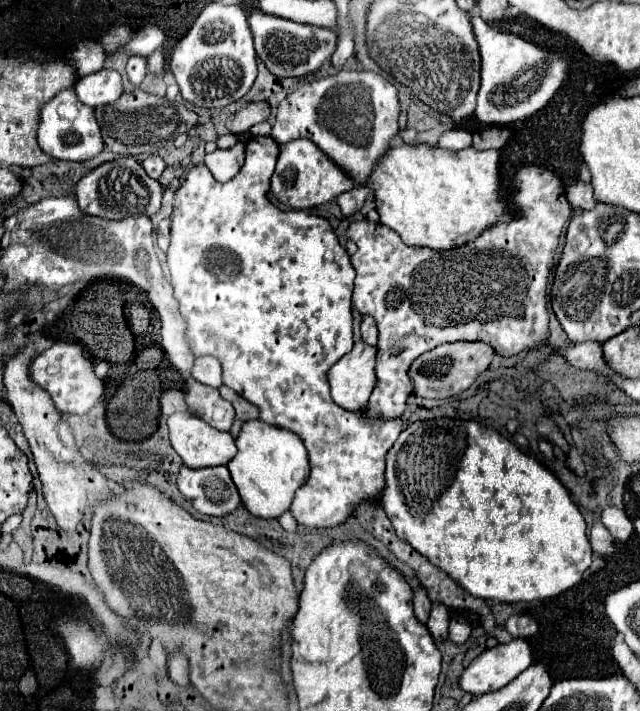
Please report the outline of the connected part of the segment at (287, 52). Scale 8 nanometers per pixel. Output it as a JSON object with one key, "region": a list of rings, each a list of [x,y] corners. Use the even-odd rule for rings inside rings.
{"region":[[[261,10],[251,12],[249,26],[255,40],[255,52],[267,66],[267,70],[279,78],[287,76],[305,76],[309,72],[319,70],[319,66],[327,60],[331,60],[331,54],[335,50],[337,34],[331,28],[319,28],[311,24],[299,24],[287,18],[271,16]]]}

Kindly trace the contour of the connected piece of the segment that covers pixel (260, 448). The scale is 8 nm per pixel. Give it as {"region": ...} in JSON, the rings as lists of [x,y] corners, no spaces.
{"region":[[[249,420],[237,436],[237,448],[239,452],[227,468],[245,508],[259,518],[279,518],[289,510],[297,488],[303,484],[303,480],[297,482],[293,474],[297,470],[309,474],[309,456],[303,440],[299,440],[295,432],[287,432],[287,428],[269,426],[263,420]]]}

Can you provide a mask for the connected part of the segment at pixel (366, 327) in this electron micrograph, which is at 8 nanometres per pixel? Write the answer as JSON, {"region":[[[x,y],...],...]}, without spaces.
{"region":[[[363,316],[363,322],[361,322],[361,336],[367,344],[371,346],[377,346],[377,326],[375,326],[375,320],[371,316]]]}

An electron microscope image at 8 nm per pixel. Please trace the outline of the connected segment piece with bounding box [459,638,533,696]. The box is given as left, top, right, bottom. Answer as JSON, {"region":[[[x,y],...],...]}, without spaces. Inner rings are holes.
{"region":[[[523,638],[507,644],[497,644],[491,650],[481,652],[463,672],[459,684],[465,692],[487,694],[507,686],[525,668],[533,664],[531,644]]]}

